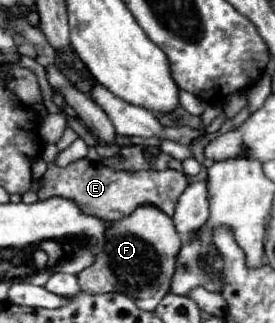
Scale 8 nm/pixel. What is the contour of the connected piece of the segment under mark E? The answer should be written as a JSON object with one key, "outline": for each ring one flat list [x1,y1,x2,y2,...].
{"outline":[[47,145,43,151,43,161,47,163,47,171,43,175,43,187,37,191,39,199,63,197,81,207,83,213,99,217,103,221,117,221,117,217,127,217,137,205,151,203,157,205,167,215,173,215,177,197,187,187,187,177,179,171,165,169,165,171,117,171,105,167,103,163,91,163,89,159,79,159,69,163,67,167,59,167,55,157,59,155,57,145]]}

